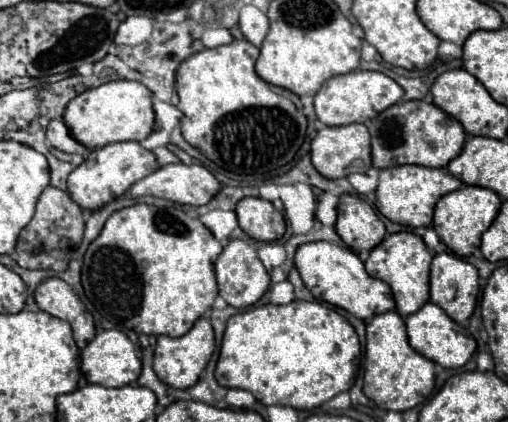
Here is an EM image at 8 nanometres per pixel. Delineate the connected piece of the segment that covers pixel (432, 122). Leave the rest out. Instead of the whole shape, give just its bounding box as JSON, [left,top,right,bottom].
[368,100,466,168]

